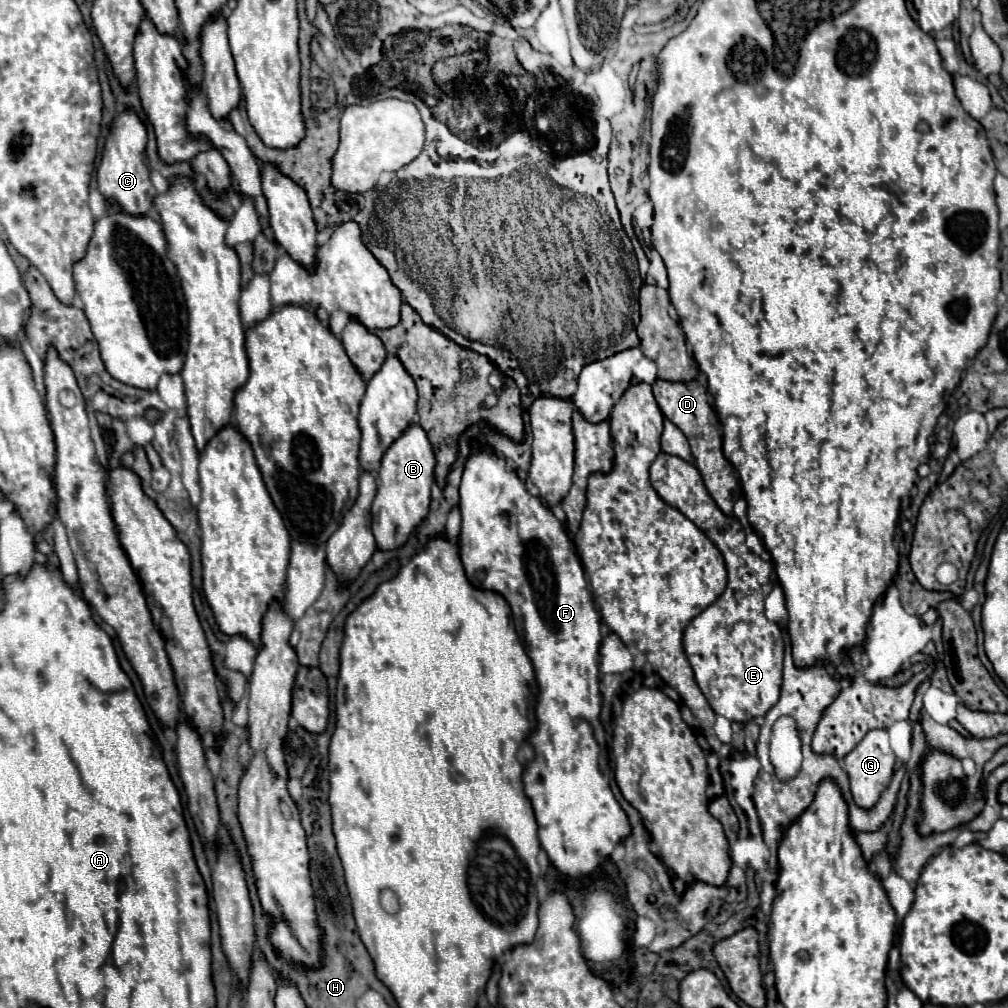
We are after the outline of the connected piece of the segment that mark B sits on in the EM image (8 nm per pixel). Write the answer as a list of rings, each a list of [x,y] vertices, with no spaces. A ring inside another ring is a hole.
[[[410,425],[382,457],[378,471],[378,493],[372,503],[372,533],[380,551],[394,551],[406,545],[412,531],[430,511],[430,489],[434,483],[434,451],[420,425]]]

